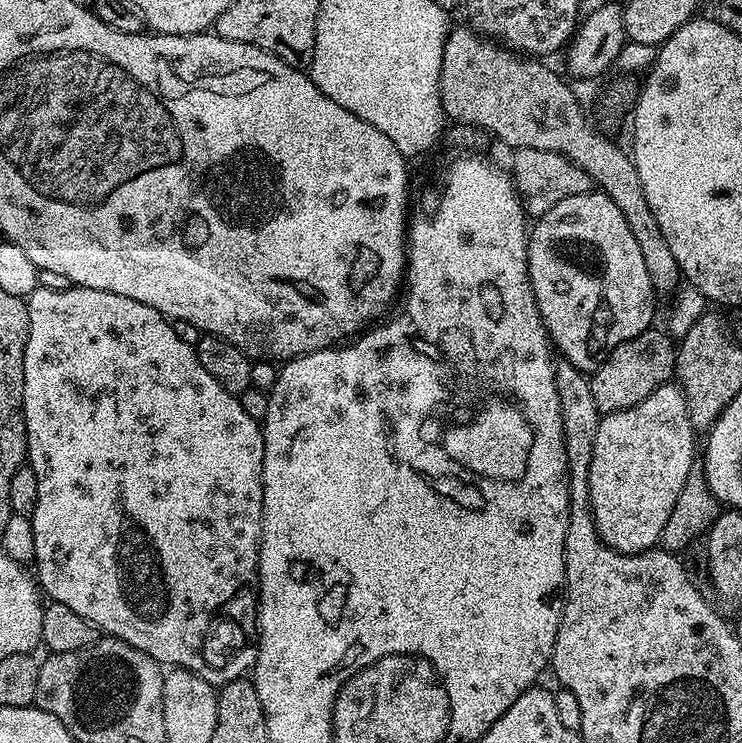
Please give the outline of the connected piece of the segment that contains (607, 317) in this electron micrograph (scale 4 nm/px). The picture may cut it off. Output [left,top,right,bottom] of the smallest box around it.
[528,190,658,374]

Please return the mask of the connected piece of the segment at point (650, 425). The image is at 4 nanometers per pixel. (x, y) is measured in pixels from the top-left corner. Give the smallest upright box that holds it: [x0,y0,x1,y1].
[588,382,698,556]

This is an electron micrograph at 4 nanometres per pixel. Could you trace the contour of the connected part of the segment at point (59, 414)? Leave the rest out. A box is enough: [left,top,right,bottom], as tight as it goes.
[24,286,264,686]

